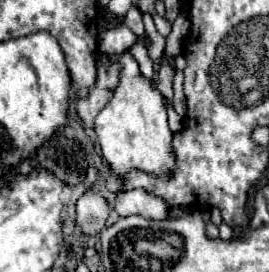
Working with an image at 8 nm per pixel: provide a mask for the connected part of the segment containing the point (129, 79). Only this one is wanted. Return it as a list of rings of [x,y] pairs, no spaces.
[[[129,50],[121,52],[117,62],[121,64],[119,84],[113,90],[113,98],[95,118],[95,134],[103,148],[103,158],[117,172],[123,174],[131,168],[139,168],[153,174],[169,174],[175,166],[171,152],[171,130],[167,124],[167,110],[163,96],[139,70],[137,60]]]

